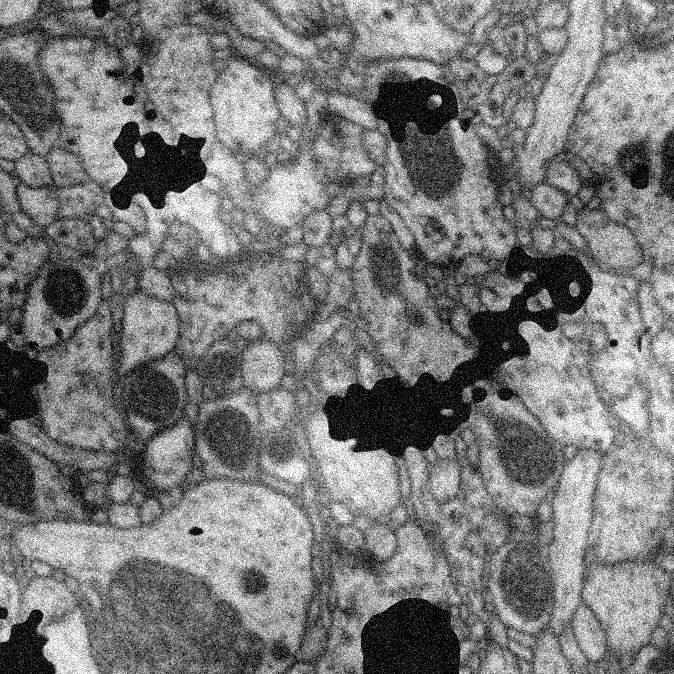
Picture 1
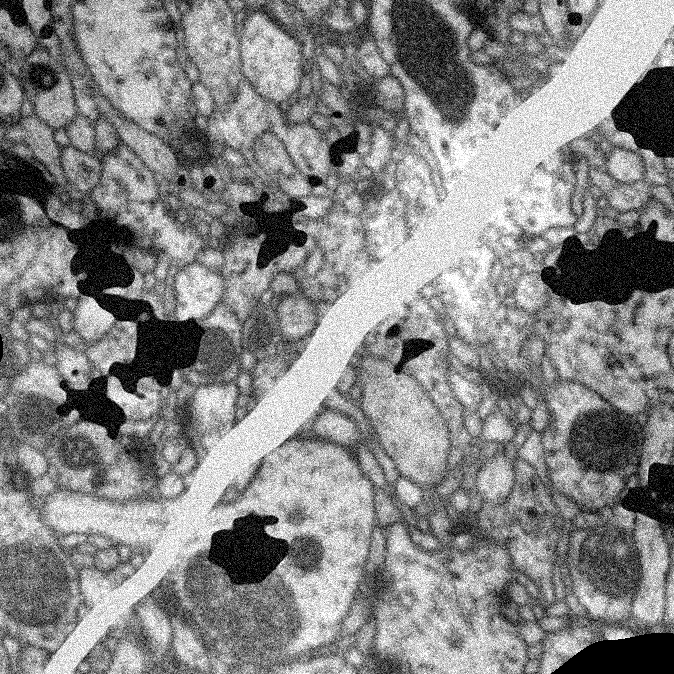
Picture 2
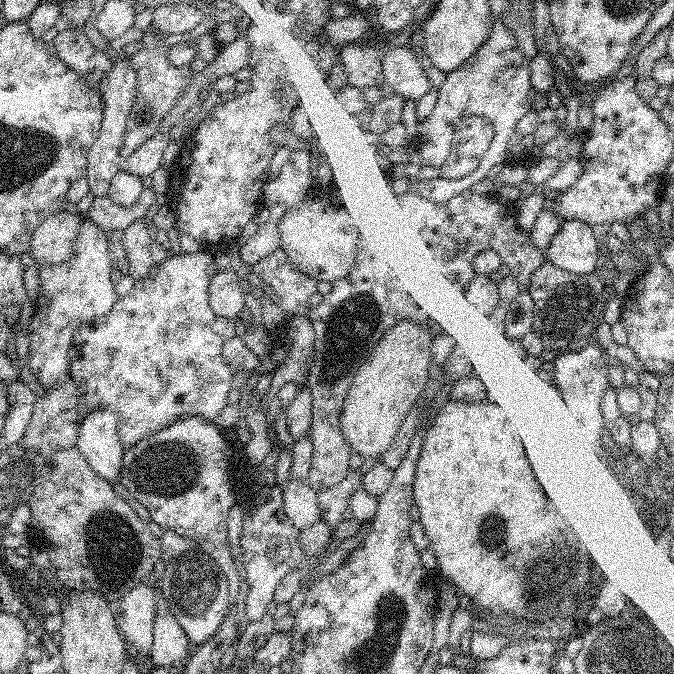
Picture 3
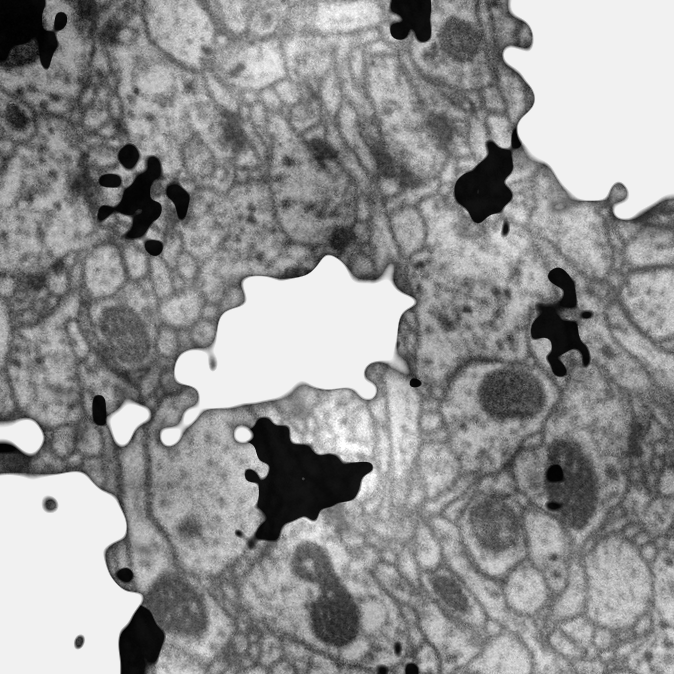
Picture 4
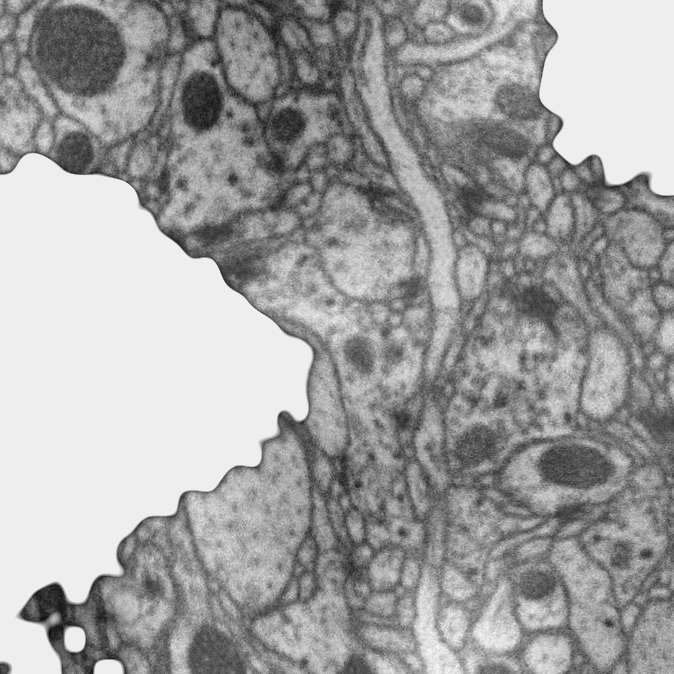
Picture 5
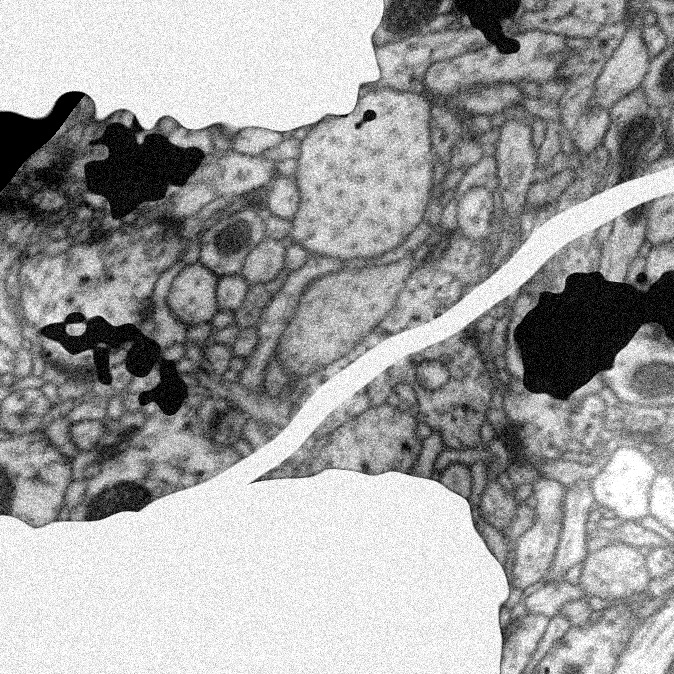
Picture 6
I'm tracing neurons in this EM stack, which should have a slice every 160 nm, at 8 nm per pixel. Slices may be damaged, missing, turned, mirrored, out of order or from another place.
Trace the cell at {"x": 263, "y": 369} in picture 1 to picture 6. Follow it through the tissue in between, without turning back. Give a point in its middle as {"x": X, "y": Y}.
{"x": 266, "y": 260}

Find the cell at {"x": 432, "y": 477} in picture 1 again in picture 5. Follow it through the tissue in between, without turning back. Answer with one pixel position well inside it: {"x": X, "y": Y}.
{"x": 384, "y": 570}

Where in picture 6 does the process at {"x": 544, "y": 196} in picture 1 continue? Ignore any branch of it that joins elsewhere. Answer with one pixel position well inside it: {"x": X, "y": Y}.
{"x": 535, "y": 548}

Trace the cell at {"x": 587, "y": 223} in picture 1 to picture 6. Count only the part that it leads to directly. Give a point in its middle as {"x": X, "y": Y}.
{"x": 610, "y": 573}

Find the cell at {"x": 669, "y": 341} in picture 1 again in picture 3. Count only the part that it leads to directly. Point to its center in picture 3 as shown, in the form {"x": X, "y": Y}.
{"x": 21, "y": 402}

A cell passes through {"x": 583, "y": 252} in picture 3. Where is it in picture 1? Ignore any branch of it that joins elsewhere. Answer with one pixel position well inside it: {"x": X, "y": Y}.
{"x": 149, "y": 329}

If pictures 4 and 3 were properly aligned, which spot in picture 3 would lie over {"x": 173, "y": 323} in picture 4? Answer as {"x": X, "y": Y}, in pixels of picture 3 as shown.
{"x": 513, "y": 308}

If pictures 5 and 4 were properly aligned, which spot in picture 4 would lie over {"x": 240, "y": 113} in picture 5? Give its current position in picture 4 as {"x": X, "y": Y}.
{"x": 175, "y": 66}

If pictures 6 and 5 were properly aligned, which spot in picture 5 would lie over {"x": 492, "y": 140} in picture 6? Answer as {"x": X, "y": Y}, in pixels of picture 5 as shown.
{"x": 351, "y": 589}

